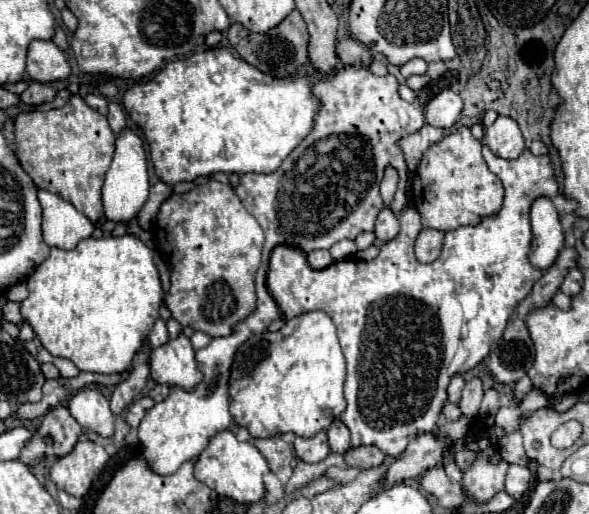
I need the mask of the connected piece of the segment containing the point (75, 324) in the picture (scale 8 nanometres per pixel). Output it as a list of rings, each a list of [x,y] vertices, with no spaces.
[[[135,236],[85,238],[73,250],[51,248],[51,254],[41,262],[27,280],[29,296],[21,302],[21,316],[33,328],[39,342],[59,358],[71,360],[83,372],[121,374],[131,366],[135,352],[147,340],[161,308],[161,282],[153,264],[153,252]]]

